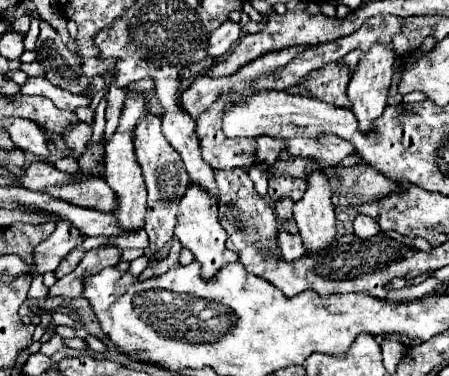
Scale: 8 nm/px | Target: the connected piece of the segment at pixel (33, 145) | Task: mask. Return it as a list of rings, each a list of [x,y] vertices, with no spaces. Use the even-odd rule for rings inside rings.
[[[6,118],[4,120],[4,130],[10,134],[10,138],[16,142],[18,148],[28,150],[28,152],[32,152],[32,154],[36,154],[40,158],[50,156],[48,138],[44,136],[44,132],[32,120]]]

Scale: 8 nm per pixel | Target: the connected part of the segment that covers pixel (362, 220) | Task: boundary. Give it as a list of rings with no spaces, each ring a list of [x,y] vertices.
[[[358,214],[356,220],[354,220],[354,232],[360,238],[370,238],[370,236],[380,232],[380,226],[376,224],[376,220],[372,220],[372,218],[364,216],[364,214]]]

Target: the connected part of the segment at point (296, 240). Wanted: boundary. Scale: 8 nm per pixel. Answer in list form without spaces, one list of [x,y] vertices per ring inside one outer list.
[[[280,232],[278,234],[278,246],[280,246],[280,252],[282,252],[282,258],[286,262],[290,260],[298,260],[302,258],[308,250],[304,250],[304,242],[298,234],[288,234],[288,232]]]

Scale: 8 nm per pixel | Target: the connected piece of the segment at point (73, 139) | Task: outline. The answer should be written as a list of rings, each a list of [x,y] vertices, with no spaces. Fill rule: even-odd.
[[[78,122],[74,128],[76,130],[72,130],[72,134],[70,132],[64,134],[64,142],[74,154],[82,156],[86,152],[86,146],[88,146],[90,138],[92,138],[92,126],[88,126],[84,122]]]

